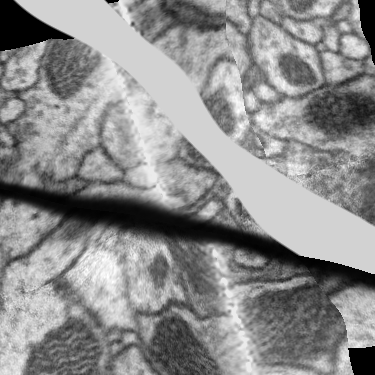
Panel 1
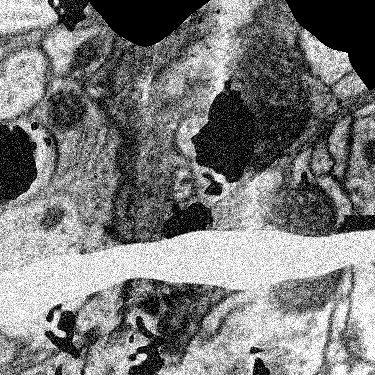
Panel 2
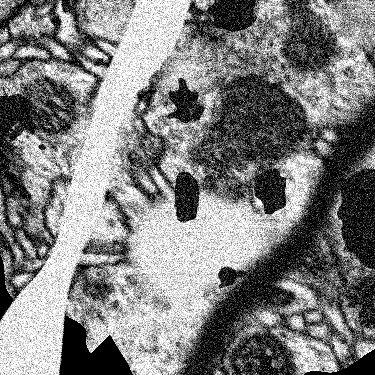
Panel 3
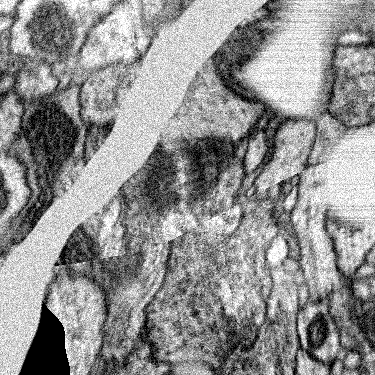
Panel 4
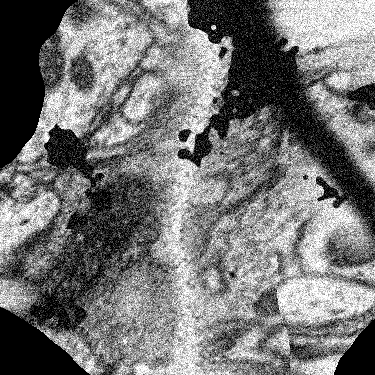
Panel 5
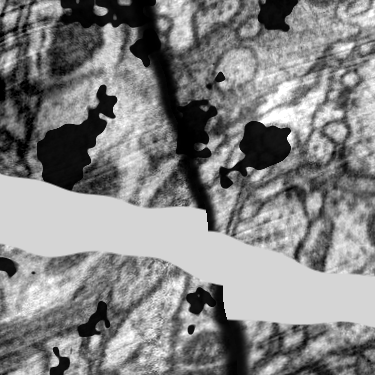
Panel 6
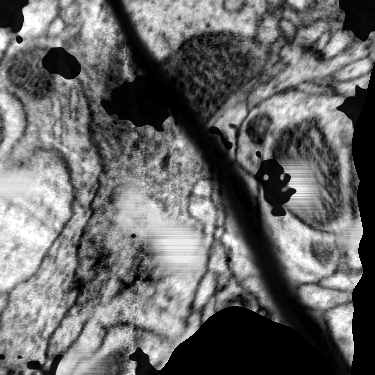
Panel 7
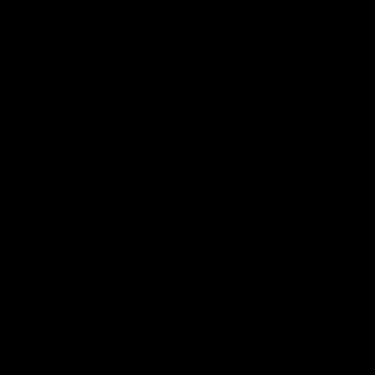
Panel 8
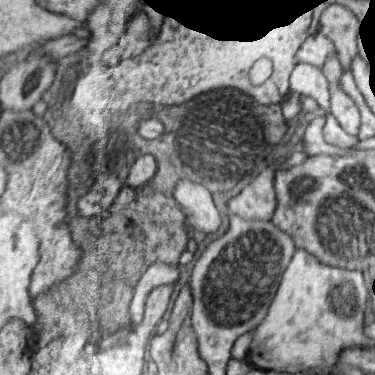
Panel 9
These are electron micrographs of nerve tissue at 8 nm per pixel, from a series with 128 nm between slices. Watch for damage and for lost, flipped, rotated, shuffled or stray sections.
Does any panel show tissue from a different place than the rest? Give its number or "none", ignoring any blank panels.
3

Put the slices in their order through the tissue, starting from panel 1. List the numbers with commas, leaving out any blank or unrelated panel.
1, 4, 7, 9, 2, 5, 6

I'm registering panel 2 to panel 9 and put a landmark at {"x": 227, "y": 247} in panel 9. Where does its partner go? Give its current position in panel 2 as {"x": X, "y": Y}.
{"x": 282, "y": 192}

